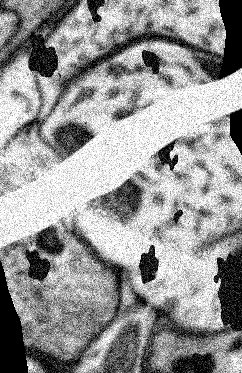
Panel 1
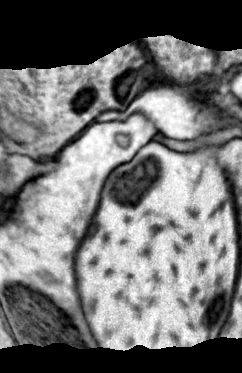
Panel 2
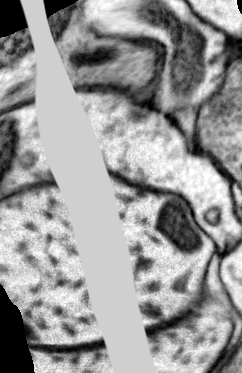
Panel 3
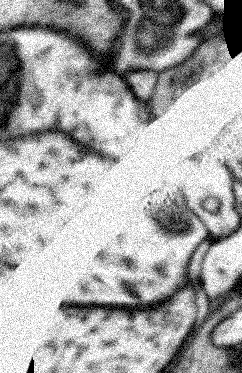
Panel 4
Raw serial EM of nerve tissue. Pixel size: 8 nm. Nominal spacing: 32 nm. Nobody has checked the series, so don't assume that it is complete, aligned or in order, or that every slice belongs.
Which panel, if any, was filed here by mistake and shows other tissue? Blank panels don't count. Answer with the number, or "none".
none

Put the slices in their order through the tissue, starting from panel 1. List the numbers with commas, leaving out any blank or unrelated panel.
1, 3, 4, 2

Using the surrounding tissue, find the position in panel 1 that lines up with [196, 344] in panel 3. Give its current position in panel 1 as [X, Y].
[80, 39]

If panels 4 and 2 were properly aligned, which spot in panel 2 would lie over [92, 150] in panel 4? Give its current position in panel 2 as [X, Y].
[94, 215]

